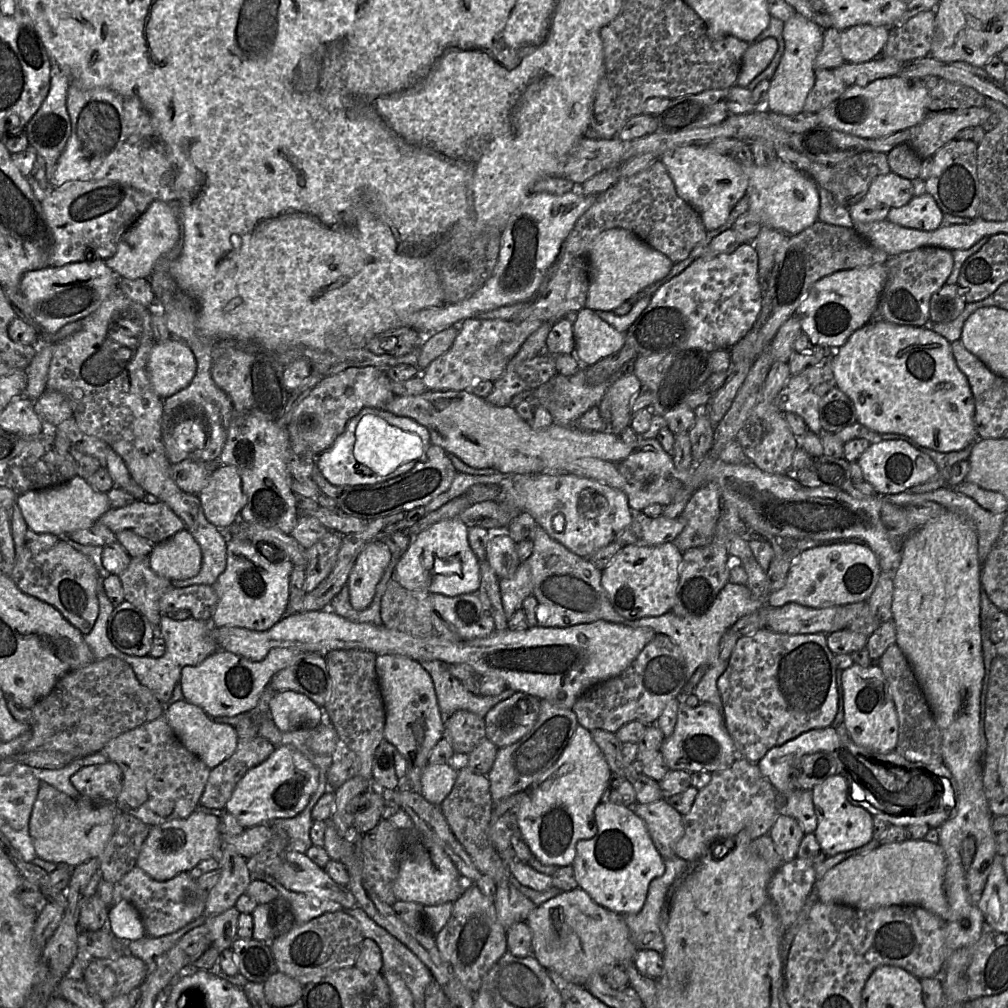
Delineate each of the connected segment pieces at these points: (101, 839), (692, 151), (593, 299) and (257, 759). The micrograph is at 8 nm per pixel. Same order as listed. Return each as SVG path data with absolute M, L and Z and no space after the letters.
M42 784L28 824L36 855L71 867L99 857L113 834L114 820L119 813L115 802L95 806L88 798L71 798L53 786Z
M685 145L660 156L680 198L700 215L707 231L719 228L736 203L746 194L748 178L740 162L732 155L721 154L705 145Z
M612 228L592 243L587 256L589 288L585 306L594 311L614 311L638 292L654 285L670 272L673 262L634 233Z
M259 734L253 738L238 738L234 753L210 770L199 804L209 809L224 810L238 782L251 768L267 760L274 750L275 746Z

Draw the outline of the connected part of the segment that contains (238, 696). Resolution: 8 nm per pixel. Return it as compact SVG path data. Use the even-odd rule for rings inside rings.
M278 647L278 648L273 648L270 650L268 655L260 661L253 661L250 659L247 659L243 656L234 654L232 652L224 651L224 650L218 650L217 652L213 653L212 655L208 656L204 661L202 661L200 664L196 666L185 666L182 671L181 671L181 677L180 677L180 685L181 685L181 690L184 696L184 700L195 704L202 708L202 710L211 718L215 717L233 717L241 713L245 713L247 711L250 711L253 709L259 700L259 697L263 690L270 684L272 678L282 669L286 668L287 666L293 664L296 660L299 658L302 658L306 654L318 654L318 653L304 653L301 652L300 650L294 649L294 648L283 648L283 647Z

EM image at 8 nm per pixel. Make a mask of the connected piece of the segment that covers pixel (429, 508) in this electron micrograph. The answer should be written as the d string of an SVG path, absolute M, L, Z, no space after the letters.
M457 472L449 489L436 496L431 502L425 505L426 514L439 509L448 501L462 495L466 490L475 484L500 484L511 474L496 473L492 475L472 475Z

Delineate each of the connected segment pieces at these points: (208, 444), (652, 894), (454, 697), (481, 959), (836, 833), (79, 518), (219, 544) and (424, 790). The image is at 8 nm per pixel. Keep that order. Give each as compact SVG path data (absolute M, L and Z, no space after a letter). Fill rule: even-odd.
M212 344L191 350L197 363L194 378L186 388L163 399L161 432L166 455L172 465L185 459L202 463L218 461L227 439L233 413L230 398L215 384L211 375Z
M674 856L665 860L665 872L654 878L648 888L642 909L636 914L623 914L633 944L640 949L652 949L660 954L665 950L660 930L660 915L669 888L688 867L689 862Z
M432 660L423 661L420 664L433 680L443 723L458 710L466 710L484 718L492 707L514 693L514 690L506 687L500 695L475 695L449 672L448 663L441 660Z
M473 882L465 885L462 894L453 902L448 922L434 937L442 959L473 995L481 988L483 977L508 951L506 929L497 918L494 900L485 896Z
M837 774L812 789L817 817L814 835L827 856L835 856L865 846L873 840L873 817L865 809L852 805L847 798L847 779Z
M79 476L57 486L20 493L15 503L30 530L53 534L60 539L63 539L62 535L69 537L75 530L89 527L111 509L107 492L94 490Z
M204 512L198 516L197 522L186 528L197 541L201 553L202 563L200 571L185 580L172 581L175 588L185 588L192 585L213 585L227 565L227 537L213 523Z
M456 755L447 764L430 764L421 775L421 795L433 805L439 806L453 788L459 769Z

